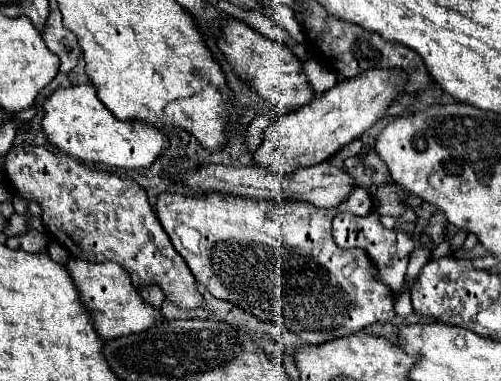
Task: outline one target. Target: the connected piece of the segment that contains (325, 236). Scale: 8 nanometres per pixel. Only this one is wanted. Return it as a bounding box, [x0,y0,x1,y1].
[155,186,395,344]

